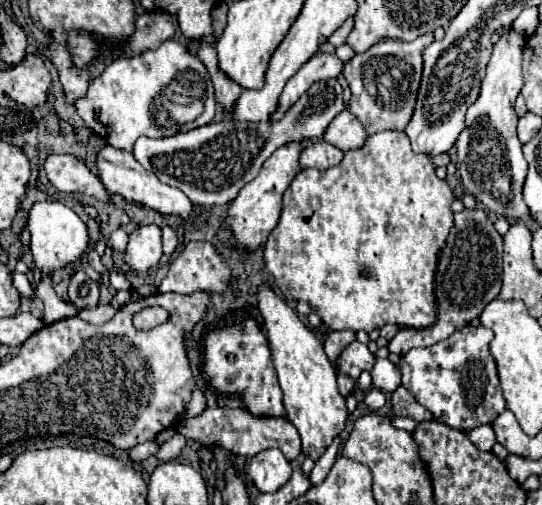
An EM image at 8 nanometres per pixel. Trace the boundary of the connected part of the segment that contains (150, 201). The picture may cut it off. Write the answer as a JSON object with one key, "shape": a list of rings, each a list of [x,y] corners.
{"shape":[[[105,145],[97,157],[95,157],[95,165],[99,169],[99,179],[101,183],[105,185],[105,189],[113,195],[119,195],[123,197],[125,201],[135,201],[135,203],[141,203],[157,213],[163,213],[163,215],[173,215],[173,217],[181,217],[181,219],[189,219],[195,215],[195,205],[187,199],[187,195],[183,195],[183,191],[179,191],[177,187],[171,187],[171,185],[165,185],[157,179],[157,175],[153,171],[145,171],[133,157],[133,153],[129,151],[121,151],[121,149],[115,149],[111,145]]]}

